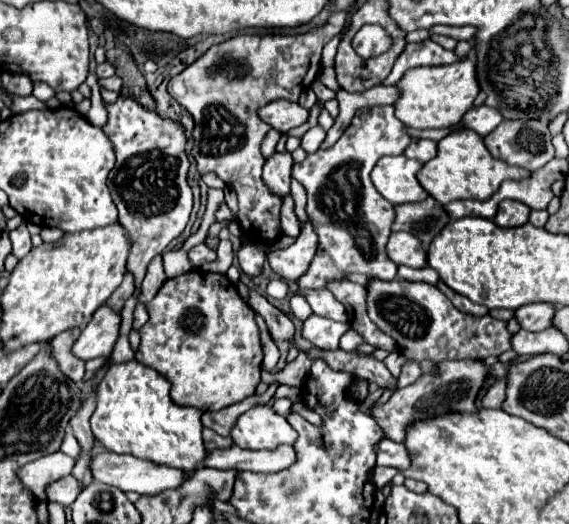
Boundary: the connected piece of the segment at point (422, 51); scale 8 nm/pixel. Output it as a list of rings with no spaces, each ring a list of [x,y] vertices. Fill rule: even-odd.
[[[430,38],[416,44],[406,44],[406,50],[398,56],[392,72],[382,84],[396,84],[404,76],[406,70],[416,68],[416,66],[440,66],[440,64],[452,64],[452,62],[458,62],[458,56],[442,48]]]

